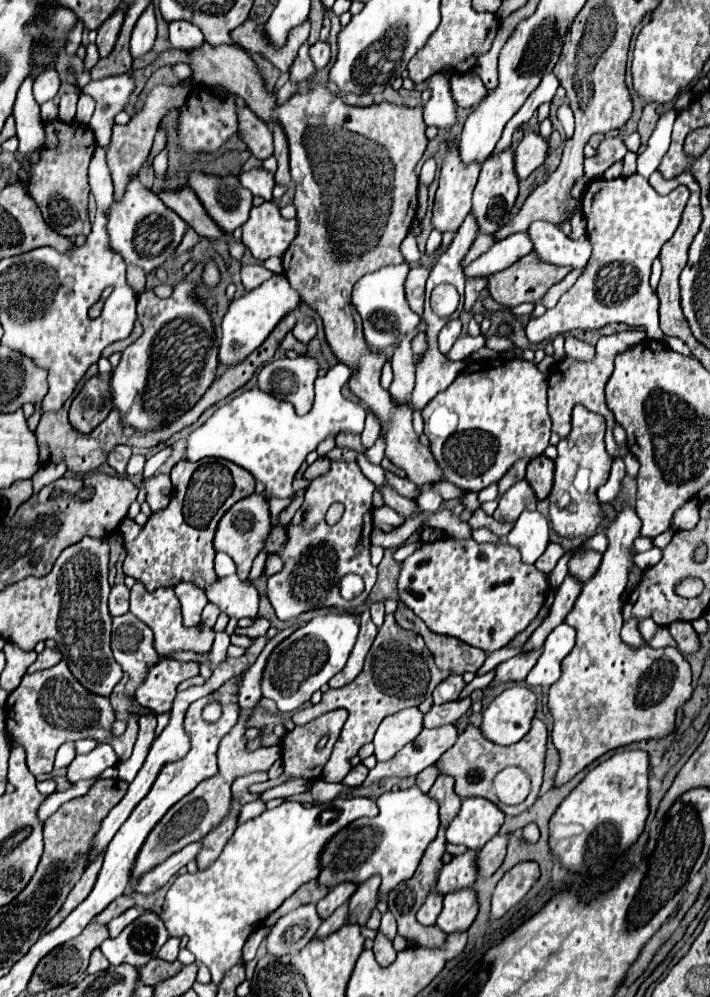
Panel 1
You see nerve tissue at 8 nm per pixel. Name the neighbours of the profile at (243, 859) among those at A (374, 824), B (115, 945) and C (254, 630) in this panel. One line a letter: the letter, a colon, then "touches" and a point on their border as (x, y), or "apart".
A: touches (341, 829)
B: touches (164, 924)
C: apart

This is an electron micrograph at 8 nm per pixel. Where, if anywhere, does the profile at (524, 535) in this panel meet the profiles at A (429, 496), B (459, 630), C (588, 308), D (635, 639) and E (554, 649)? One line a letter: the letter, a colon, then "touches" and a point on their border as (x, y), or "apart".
A: apart
B: touches (519, 552)
C: apart
D: apart
E: apart

